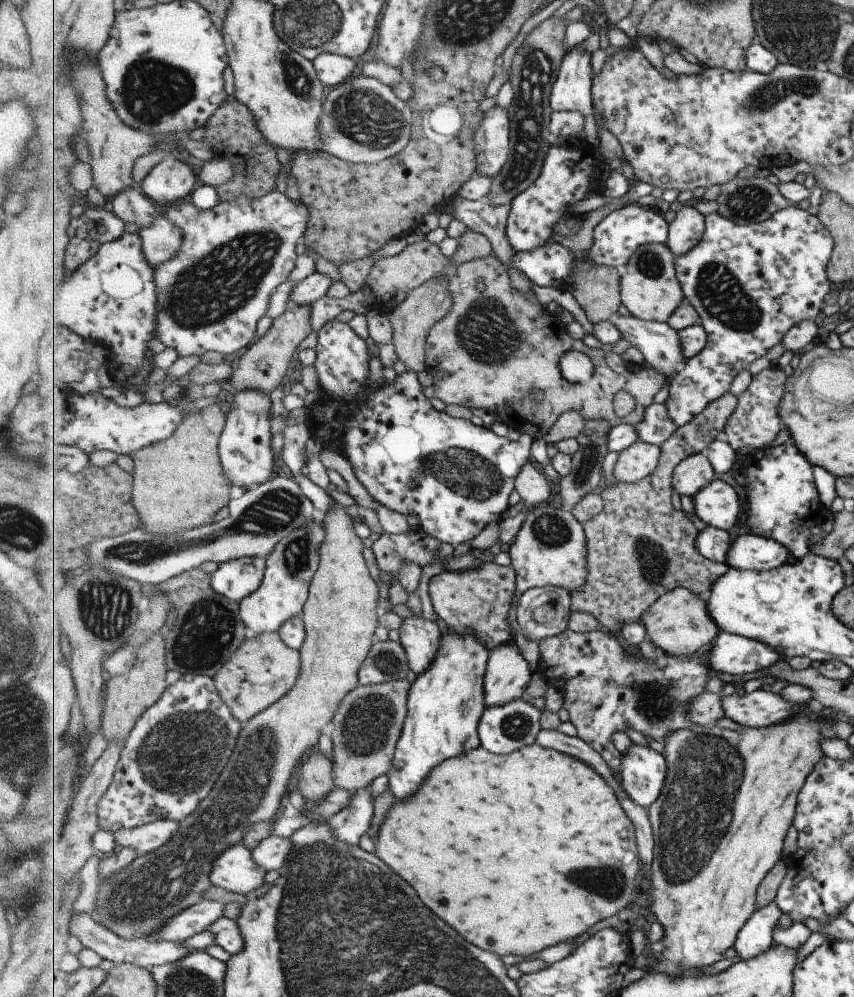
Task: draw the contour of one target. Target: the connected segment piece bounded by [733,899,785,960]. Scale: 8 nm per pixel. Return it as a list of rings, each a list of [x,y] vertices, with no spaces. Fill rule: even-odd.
[[[774,899],[766,907],[758,908],[739,932],[733,946],[738,956],[745,960],[757,958],[773,944],[775,922],[782,922],[785,915]]]

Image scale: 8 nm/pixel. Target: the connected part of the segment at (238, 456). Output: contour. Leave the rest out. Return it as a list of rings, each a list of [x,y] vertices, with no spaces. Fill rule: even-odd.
[[[259,390],[238,392],[227,417],[225,432],[219,443],[219,454],[223,462],[223,474],[231,486],[251,489],[271,479],[273,450],[271,450],[271,398]],[[271,415],[271,418],[269,418]]]

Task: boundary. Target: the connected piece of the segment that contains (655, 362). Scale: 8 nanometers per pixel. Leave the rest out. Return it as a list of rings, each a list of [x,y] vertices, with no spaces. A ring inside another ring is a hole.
[[[630,313],[627,316],[617,314],[612,321],[621,330],[623,340],[643,352],[644,366],[649,371],[671,378],[671,374],[679,370],[685,354],[678,330],[671,328],[667,322],[647,321]]]

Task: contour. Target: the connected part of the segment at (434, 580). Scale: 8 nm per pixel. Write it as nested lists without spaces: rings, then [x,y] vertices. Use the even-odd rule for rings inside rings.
[[[481,562],[471,570],[443,570],[430,578],[428,593],[434,612],[443,619],[453,632],[477,636],[489,651],[505,642],[510,642],[513,629],[509,623],[509,612],[518,592],[515,568]]]

